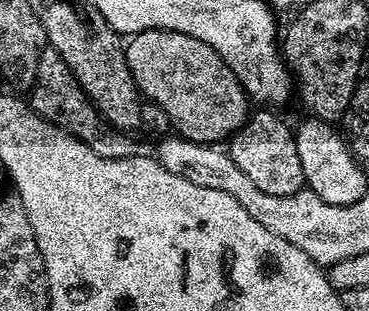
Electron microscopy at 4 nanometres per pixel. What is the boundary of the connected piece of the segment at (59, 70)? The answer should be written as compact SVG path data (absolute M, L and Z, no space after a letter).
M44 47L41 51L41 59L37 63L35 83L29 90L29 104L46 121L59 125L67 133L81 139L89 147L93 147L93 151L97 151L97 155L105 155L105 159L134 157L140 152L139 145L131 138L134 136L130 132L114 129L96 111L95 104L87 98L85 91L69 71L65 59L61 59L61 55L57 55L57 51L53 48Z

